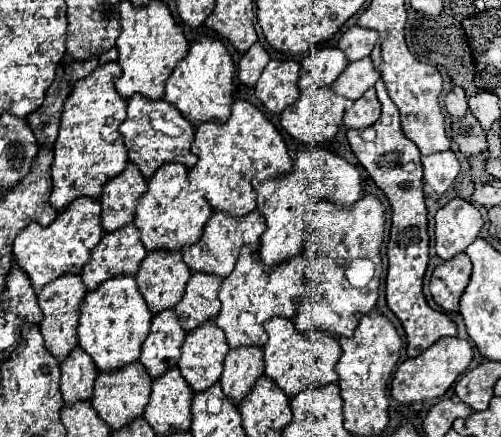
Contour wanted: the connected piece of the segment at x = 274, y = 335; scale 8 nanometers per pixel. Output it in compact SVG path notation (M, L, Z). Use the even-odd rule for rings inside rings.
M273 317L267 321L265 331L269 335L265 351L265 375L269 375L289 397L297 391L319 383L335 383L339 377L335 373L335 365L341 357L339 341L329 335L329 331L307 331L301 333L295 329L293 321L287 317Z

